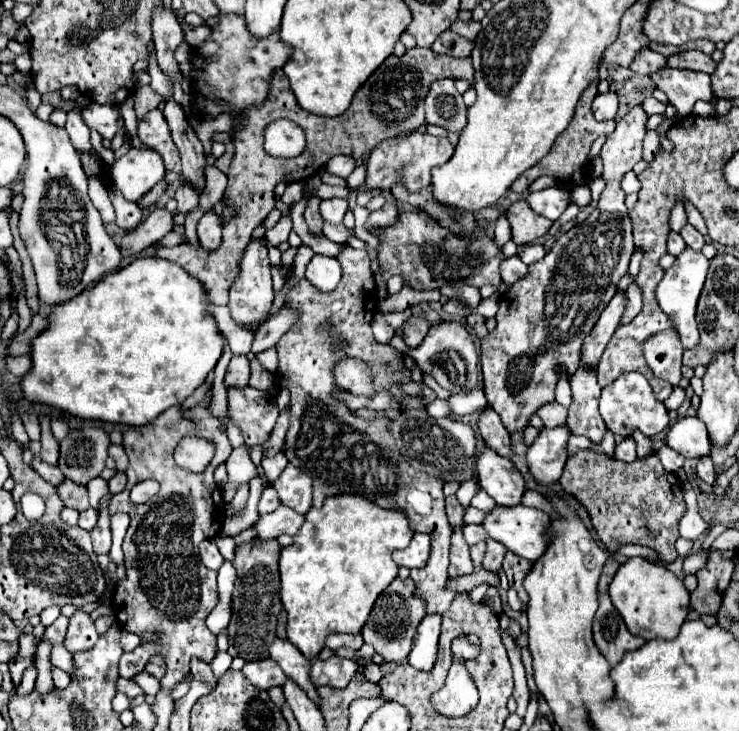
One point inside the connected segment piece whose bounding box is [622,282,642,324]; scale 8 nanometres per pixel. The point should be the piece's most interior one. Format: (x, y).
(634, 292)

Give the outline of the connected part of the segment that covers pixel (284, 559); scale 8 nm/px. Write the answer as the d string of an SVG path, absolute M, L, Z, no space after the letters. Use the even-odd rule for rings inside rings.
M330 496L320 510L310 508L306 512L306 522L294 534L294 544L282 548L280 554L280 600L288 612L288 640L306 656L306 660L316 660L326 646L326 636L334 632L360 634L368 614L380 596L380 592L396 578L398 566L392 560L392 552L406 548L410 544L412 530L406 526L406 516L402 512L390 512L362 500L362 496Z

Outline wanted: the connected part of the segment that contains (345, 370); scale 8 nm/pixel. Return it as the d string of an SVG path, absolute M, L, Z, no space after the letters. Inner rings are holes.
M342 358L334 368L334 378L338 378L338 386L356 396L372 396L372 372L358 360Z

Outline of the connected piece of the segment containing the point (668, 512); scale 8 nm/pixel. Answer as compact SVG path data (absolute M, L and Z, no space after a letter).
M578 450L568 458L560 484L590 512L594 530L608 552L616 552L624 544L640 544L654 548L664 564L676 560L678 552L674 542L680 536L678 520L686 508L682 480L676 474L666 472L658 458L646 456L626 464L604 452Z

